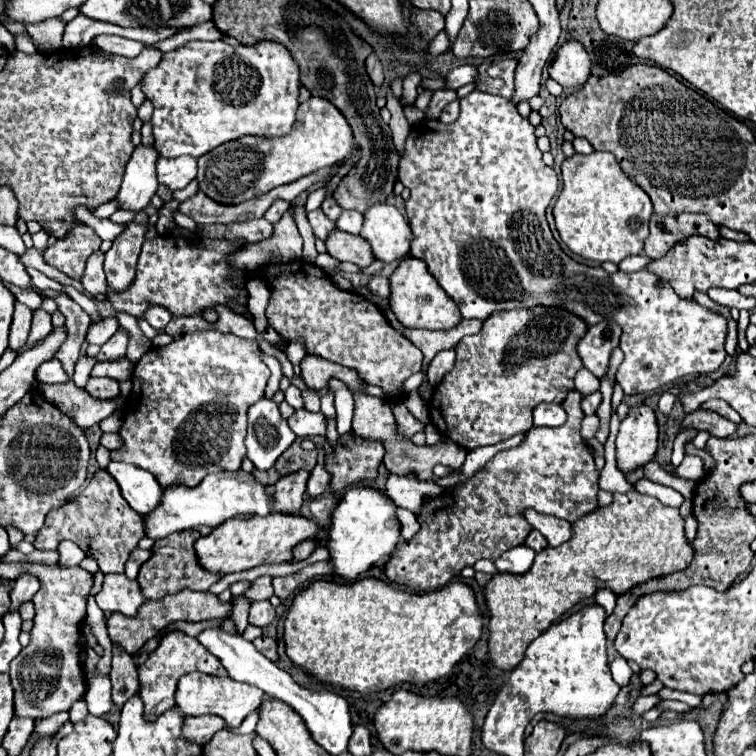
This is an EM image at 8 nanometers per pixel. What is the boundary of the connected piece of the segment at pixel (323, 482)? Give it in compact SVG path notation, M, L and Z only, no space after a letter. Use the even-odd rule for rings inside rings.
M322 449L318 453L316 468L312 470L310 474L310 480L308 480L308 496L310 498L318 498L320 494L324 494L328 488L330 488L330 480L332 480L332 474L326 470L325 451Z

